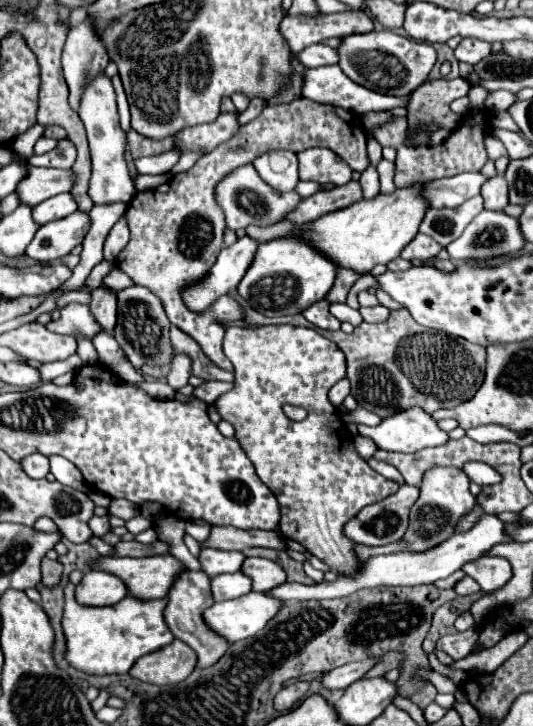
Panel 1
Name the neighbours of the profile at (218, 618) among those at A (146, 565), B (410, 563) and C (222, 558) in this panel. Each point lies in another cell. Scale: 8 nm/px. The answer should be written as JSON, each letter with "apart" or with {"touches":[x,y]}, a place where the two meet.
{"A":"apart","B":{"touches":[276,598]},"C":"apart"}

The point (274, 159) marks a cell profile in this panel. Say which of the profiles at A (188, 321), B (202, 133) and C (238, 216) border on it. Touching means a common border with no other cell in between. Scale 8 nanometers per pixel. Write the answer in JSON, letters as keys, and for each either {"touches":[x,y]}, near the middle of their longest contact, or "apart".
{"A":{"touches":[273,150]},"B":"apart","C":{"touches":[267,182]}}

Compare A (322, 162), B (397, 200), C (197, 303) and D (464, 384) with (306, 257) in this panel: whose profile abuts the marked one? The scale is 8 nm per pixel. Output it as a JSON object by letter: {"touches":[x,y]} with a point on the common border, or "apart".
{"A":"apart","B":{"touches":[307,241]},"C":{"touches":[249,266]},"D":{"touches":[272,316]}}

